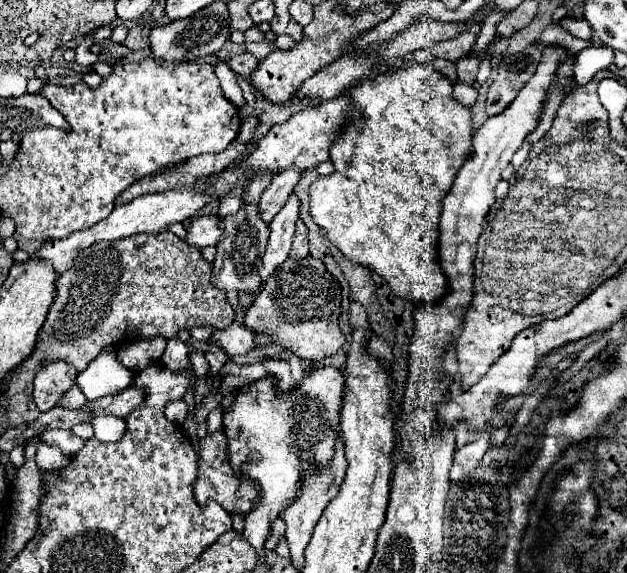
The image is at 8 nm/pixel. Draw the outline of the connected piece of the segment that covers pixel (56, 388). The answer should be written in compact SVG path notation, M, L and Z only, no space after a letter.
M52 360L44 364L34 376L34 404L40 412L46 412L58 404L64 392L70 390L78 372L66 360Z

